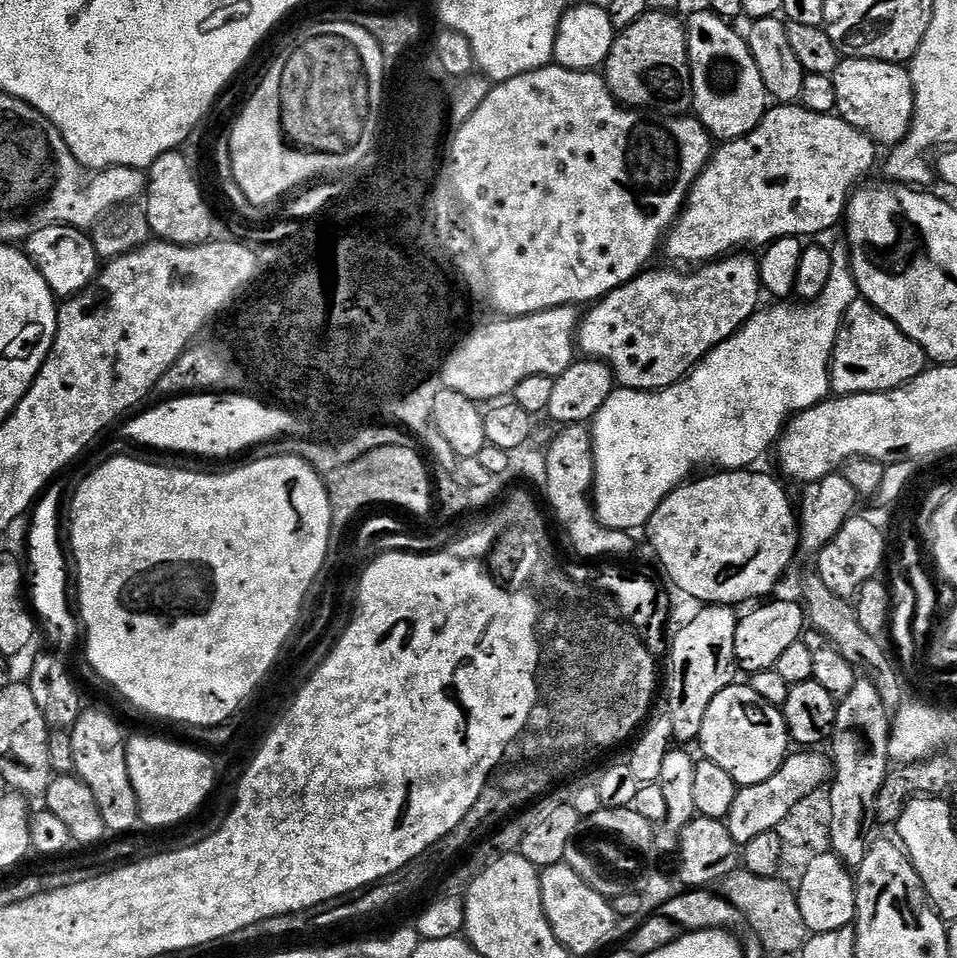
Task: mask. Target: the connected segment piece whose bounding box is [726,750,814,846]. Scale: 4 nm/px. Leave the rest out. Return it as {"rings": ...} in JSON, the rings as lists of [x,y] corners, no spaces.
{"rings":[[[796,750],[789,755],[783,766],[766,782],[758,782],[754,786],[743,786],[737,791],[734,806],[730,806],[730,814],[726,818],[730,838],[738,845],[746,845],[750,838],[758,838],[758,834],[775,832],[790,810],[814,790],[812,784],[811,751]]]}

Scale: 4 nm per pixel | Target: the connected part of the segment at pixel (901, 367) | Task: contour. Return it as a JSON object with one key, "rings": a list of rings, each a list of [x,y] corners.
{"rings":[[[858,298],[846,310],[832,351],[830,388],[842,396],[860,392],[889,392],[918,378],[929,367],[928,356],[900,327],[867,300]]]}

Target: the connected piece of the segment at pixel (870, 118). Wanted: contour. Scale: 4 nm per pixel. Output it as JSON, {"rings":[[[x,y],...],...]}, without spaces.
{"rings":[[[841,59],[831,75],[836,95],[836,112],[841,120],[871,136],[877,145],[904,143],[912,128],[914,90],[907,67],[887,60]]]}

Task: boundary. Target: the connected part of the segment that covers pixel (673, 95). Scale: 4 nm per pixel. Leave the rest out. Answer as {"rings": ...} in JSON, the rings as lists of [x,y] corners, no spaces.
{"rings":[[[649,10],[634,26],[623,29],[607,60],[602,75],[612,97],[626,108],[662,116],[682,116],[692,107],[692,79],[688,65],[688,30],[683,19],[670,12]]]}

